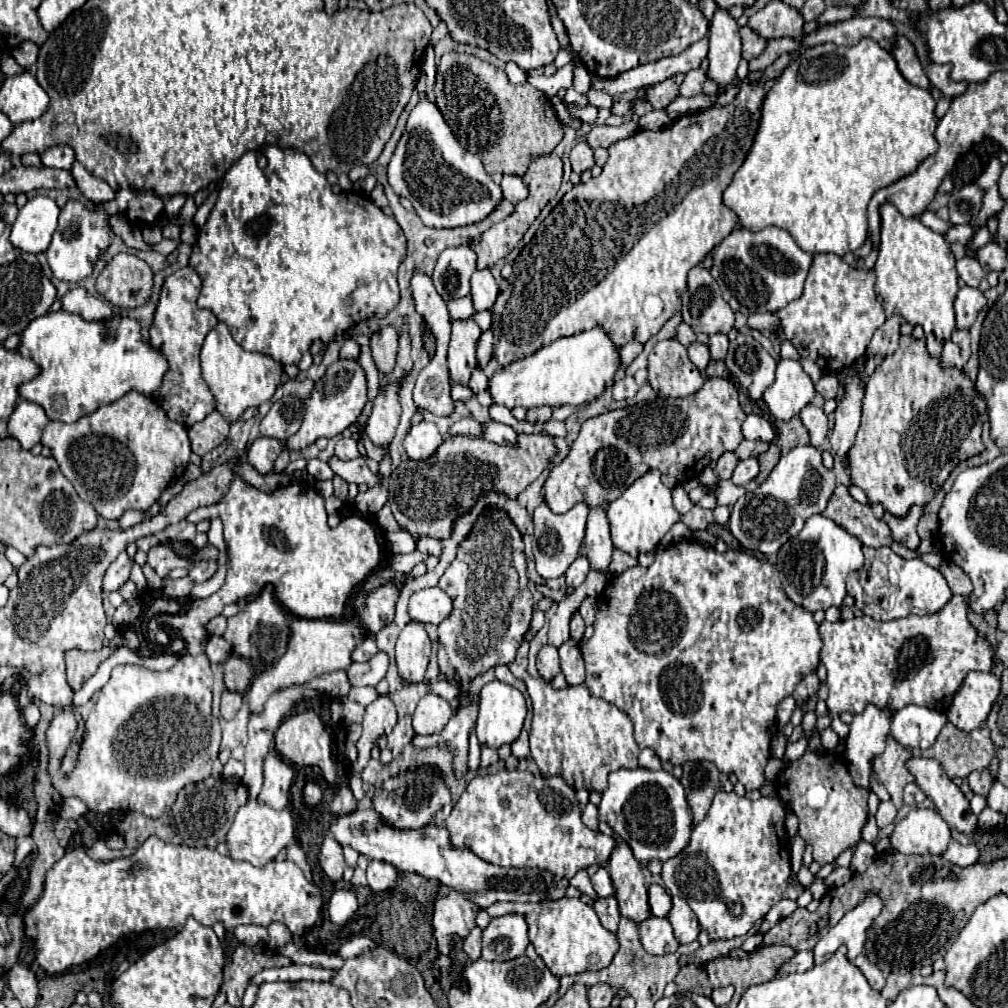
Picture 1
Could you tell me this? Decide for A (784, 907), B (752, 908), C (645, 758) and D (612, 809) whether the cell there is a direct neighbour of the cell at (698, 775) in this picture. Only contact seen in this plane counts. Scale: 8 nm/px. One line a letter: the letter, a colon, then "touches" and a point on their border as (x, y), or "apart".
A: apart
B: touches (709, 808)
C: apart
D: touches (687, 801)

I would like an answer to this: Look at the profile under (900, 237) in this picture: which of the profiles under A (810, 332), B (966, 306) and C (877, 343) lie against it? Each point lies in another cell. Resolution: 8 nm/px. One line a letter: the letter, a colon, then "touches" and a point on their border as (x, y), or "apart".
A: touches (877, 296)
B: touches (954, 309)
C: touches (897, 315)

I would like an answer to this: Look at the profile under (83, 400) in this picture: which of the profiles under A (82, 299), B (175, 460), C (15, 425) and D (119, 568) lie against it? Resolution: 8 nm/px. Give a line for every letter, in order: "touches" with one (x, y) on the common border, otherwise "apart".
A: touches (86, 319)
B: touches (103, 405)
C: touches (39, 405)
D: apart

